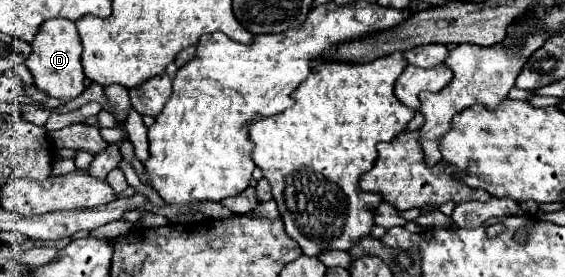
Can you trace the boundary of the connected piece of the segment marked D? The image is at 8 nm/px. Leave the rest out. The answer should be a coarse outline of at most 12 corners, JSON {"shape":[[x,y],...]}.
{"shape":[[51,18],[31,42],[35,86],[71,100],[85,90],[75,22]]}

